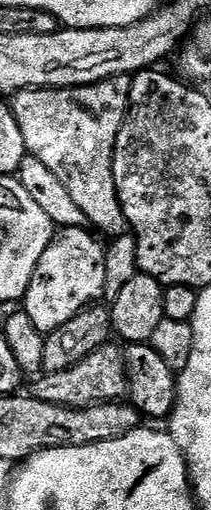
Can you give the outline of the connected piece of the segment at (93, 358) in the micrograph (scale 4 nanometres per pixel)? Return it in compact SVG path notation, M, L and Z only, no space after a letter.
M111 341L84 357L84 361L63 371L43 374L31 383L34 384L31 385L29 394L33 398L61 407L92 407L95 403L117 403L127 398L130 389L130 378L126 375L126 353L117 342Z

